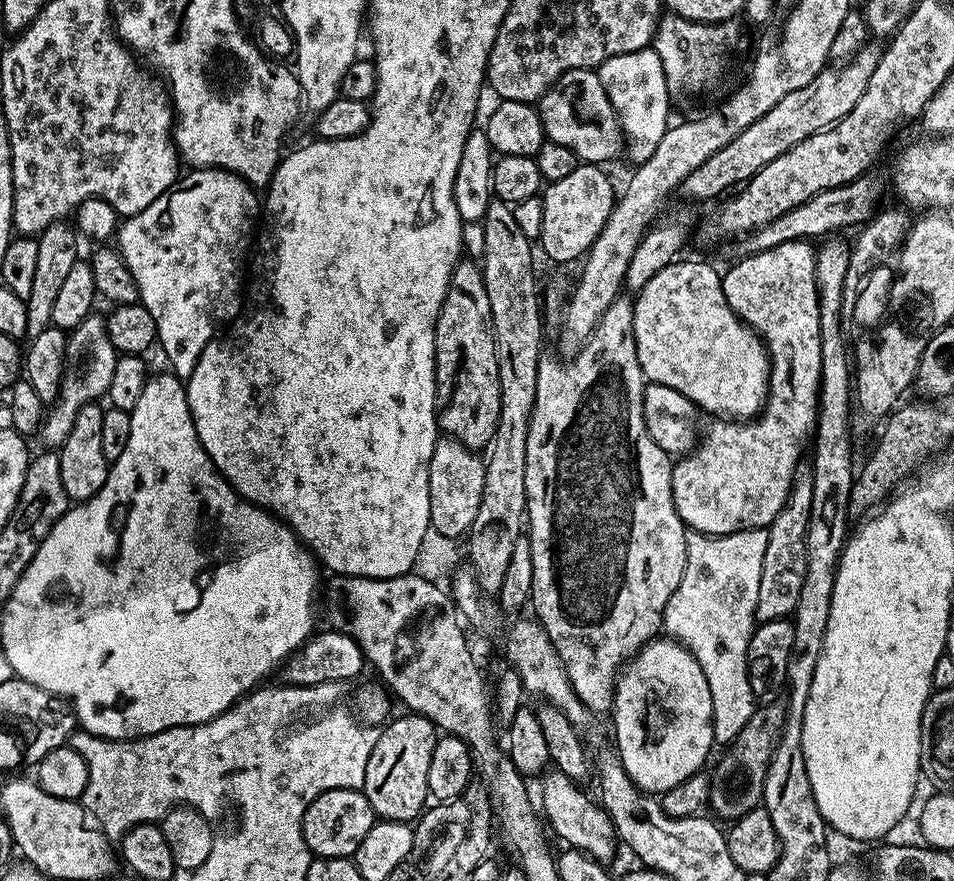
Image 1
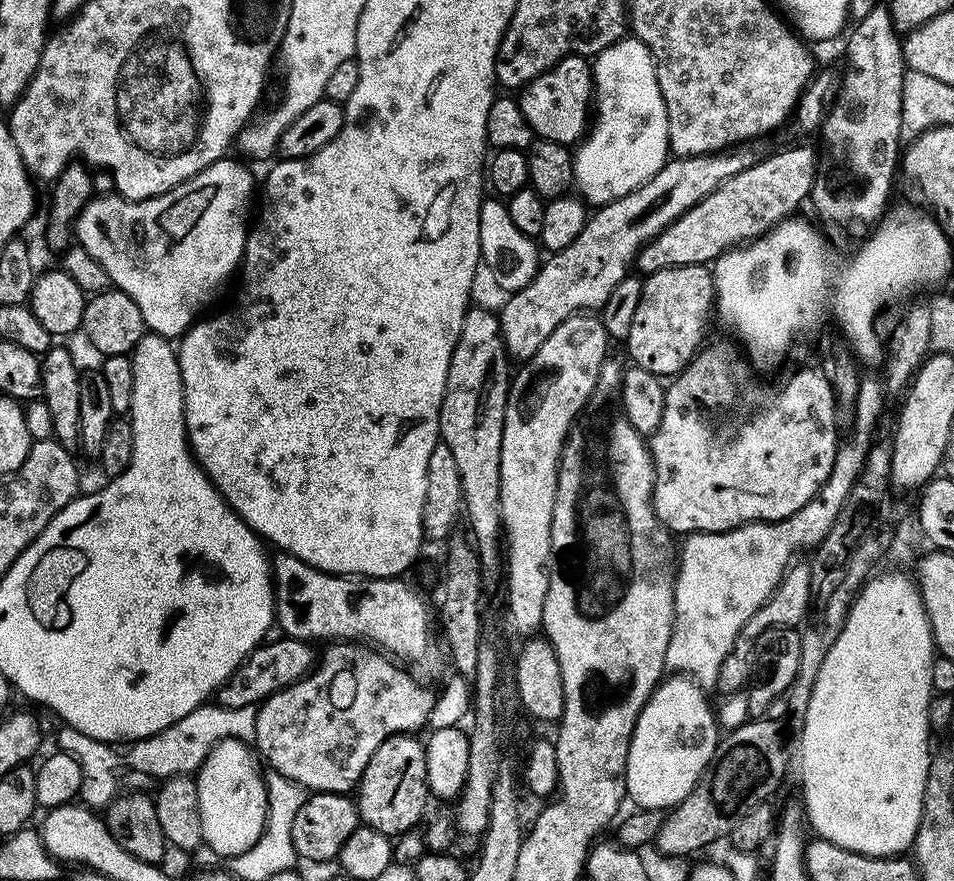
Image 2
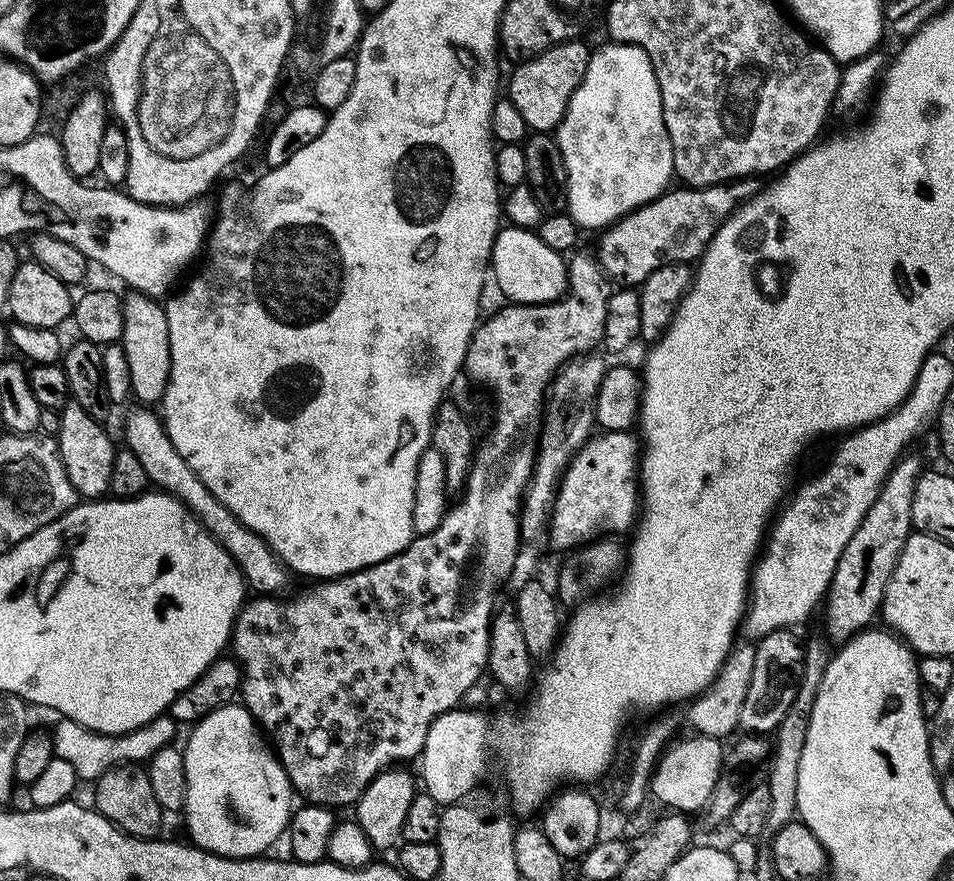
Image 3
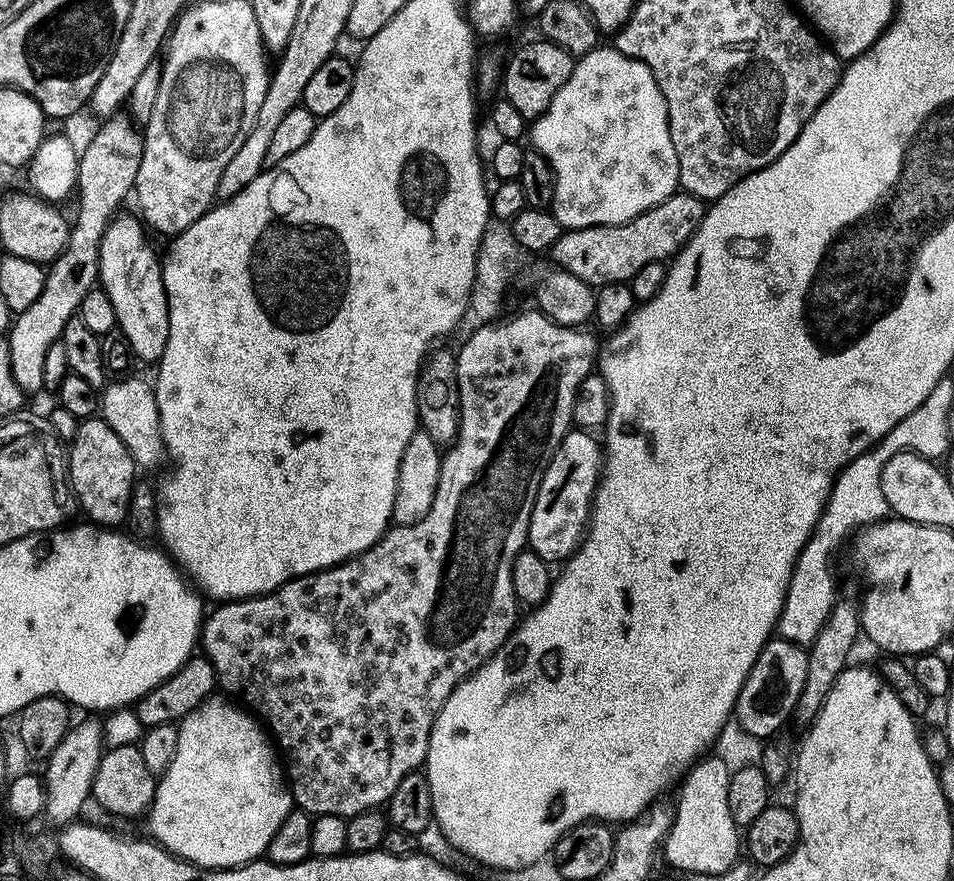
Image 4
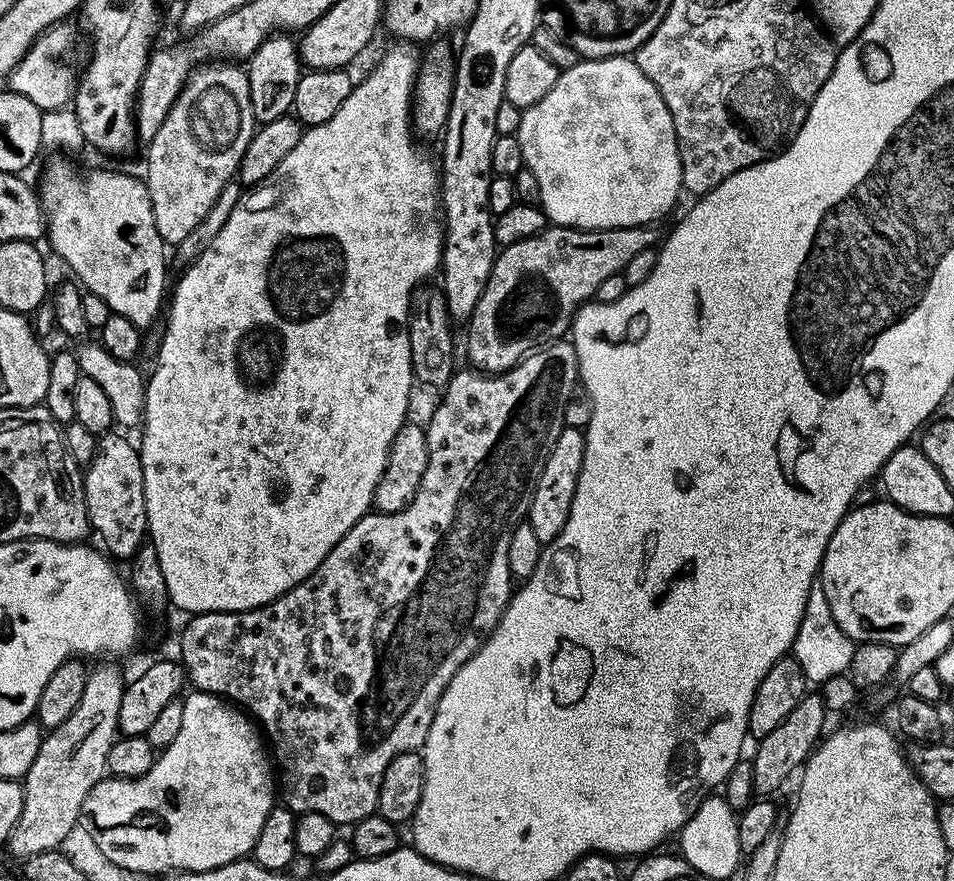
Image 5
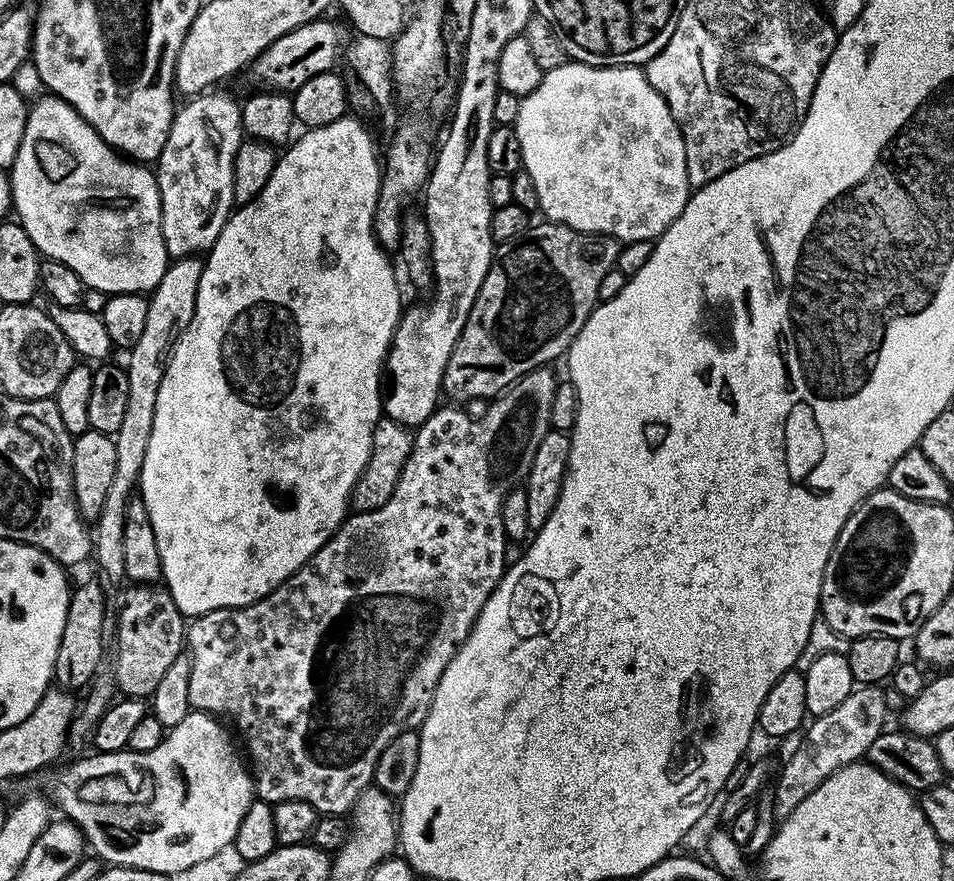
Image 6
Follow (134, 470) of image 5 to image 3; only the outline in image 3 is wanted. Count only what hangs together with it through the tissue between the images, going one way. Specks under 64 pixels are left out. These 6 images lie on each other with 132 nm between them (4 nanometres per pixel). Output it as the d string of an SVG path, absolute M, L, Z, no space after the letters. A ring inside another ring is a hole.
M69 402L60 409L59 415L60 425L54 439L60 451L62 466L66 470L66 478L70 478L77 497L103 497L110 489L110 469L114 467L117 445L112 444L112 436L104 429L105 425L90 418L90 414L82 410L82 406Z

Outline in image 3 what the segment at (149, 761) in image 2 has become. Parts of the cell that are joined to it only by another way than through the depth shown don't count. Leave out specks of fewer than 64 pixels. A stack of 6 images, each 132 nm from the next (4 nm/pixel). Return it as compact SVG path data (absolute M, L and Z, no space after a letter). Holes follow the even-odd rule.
M168 714L154 718L138 730L130 730L117 736L95 732L73 720L61 719L59 723L56 732L54 731L55 739L58 741L58 758L74 766L74 774L80 782L94 782L103 772L115 768L118 764L147 762L163 744L173 743L177 739L175 736L178 731L176 721Z

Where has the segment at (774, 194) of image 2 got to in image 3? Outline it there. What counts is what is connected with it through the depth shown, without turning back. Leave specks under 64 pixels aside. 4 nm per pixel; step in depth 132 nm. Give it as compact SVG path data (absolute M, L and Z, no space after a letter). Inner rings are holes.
M741 178L727 184L715 184L705 188L676 187L663 192L657 200L652 200L648 204L636 208L633 212L627 212L616 223L608 225L599 233L600 252L598 251L598 259L605 276L613 281L620 280L616 282L624 286L639 286L646 278L650 278L650 274L654 274L654 270L658 270L658 266L699 261L716 231L726 222L726 218L730 218L730 214L735 212L743 201L758 195L762 184L756 178Z

